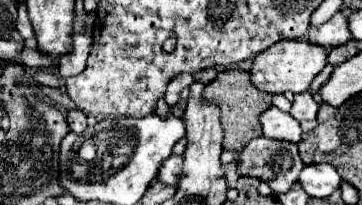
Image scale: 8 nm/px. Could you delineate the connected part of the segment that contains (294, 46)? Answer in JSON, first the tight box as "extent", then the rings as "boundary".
{"extent":[249,39,327,93],"boundary":[[[289,39],[289,41],[279,41],[267,51],[259,53],[253,57],[253,65],[249,69],[251,73],[251,83],[267,93],[301,93],[307,91],[311,81],[321,73],[321,69],[327,65],[327,51],[319,45],[307,43],[305,39]]]}

